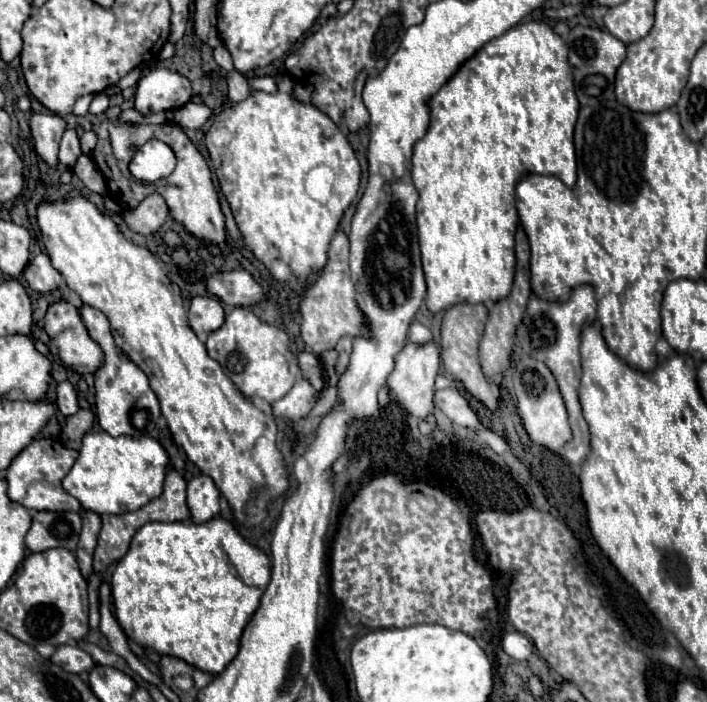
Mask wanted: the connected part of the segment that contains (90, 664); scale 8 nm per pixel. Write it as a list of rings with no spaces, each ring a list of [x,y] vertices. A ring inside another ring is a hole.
[[[59,645],[59,649],[55,651],[55,655],[51,657],[51,661],[55,661],[55,665],[67,669],[69,673],[81,673],[91,671],[95,667],[95,661],[89,653],[85,653],[83,649],[75,647],[75,645]]]

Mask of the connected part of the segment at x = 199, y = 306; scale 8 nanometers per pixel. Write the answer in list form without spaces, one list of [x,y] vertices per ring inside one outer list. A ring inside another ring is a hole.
[[[195,297],[189,307],[189,323],[195,333],[211,333],[225,321],[223,307],[215,297]]]

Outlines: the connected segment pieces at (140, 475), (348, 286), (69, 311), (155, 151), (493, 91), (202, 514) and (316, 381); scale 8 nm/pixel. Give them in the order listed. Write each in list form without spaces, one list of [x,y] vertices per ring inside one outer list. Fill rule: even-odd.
[[[107,431],[87,433],[79,451],[79,459],[63,479],[63,489],[81,501],[85,511],[129,513],[137,511],[163,493],[169,455],[163,445],[147,435],[111,437]]]
[[[339,227],[335,237],[331,239],[327,255],[329,255],[327,265],[317,273],[317,279],[311,283],[311,287],[307,287],[305,297],[299,303],[301,337],[315,355],[321,355],[323,351],[335,347],[339,337],[343,335],[355,337],[367,333],[363,323],[365,317],[355,303],[355,285],[349,277],[349,237],[345,235],[343,227]]]
[[[59,299],[49,305],[49,309],[45,313],[45,331],[51,337],[51,343],[57,347],[57,353],[59,353],[61,361],[65,363],[65,367],[69,367],[77,373],[93,373],[103,363],[101,347],[89,337],[79,309],[73,307],[69,301]]]
[[[147,141],[137,149],[135,157],[129,163],[131,175],[143,183],[155,183],[167,177],[173,169],[175,153],[171,153],[171,147],[161,141]]]
[[[541,19],[537,21],[525,21],[515,27],[511,27],[501,37],[491,39],[487,45],[483,45],[469,61],[465,61],[459,71],[437,91],[431,101],[431,123],[425,133],[415,145],[413,145],[413,167],[411,177],[413,185],[419,193],[417,201],[417,227],[419,227],[419,247],[421,247],[421,259],[423,259],[423,271],[427,281],[427,307],[429,311],[443,311],[455,303],[485,303],[487,299],[499,301],[507,297],[511,291],[511,281],[515,275],[515,251],[513,251],[513,237],[517,231],[517,211],[515,211],[515,185],[523,179],[525,173],[539,173],[539,175],[555,175],[565,185],[573,187],[577,173],[575,173],[575,147],[573,147],[573,127],[577,121],[579,101],[575,97],[573,89],[573,73],[567,63],[567,45],[565,41]]]
[[[197,475],[189,481],[187,503],[195,523],[205,523],[219,513],[219,489],[209,475]]]
[[[303,351],[303,353],[297,355],[297,361],[299,361],[299,367],[301,367],[301,371],[303,371],[303,377],[309,379],[311,385],[313,385],[317,391],[321,391],[323,385],[325,385],[325,381],[323,381],[323,369],[321,369],[319,359],[317,359],[313,353]]]

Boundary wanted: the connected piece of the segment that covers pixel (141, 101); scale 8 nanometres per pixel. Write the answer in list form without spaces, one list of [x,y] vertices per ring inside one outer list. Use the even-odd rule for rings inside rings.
[[[155,67],[137,83],[135,109],[141,113],[157,113],[163,109],[179,109],[191,99],[191,81],[167,67]]]

